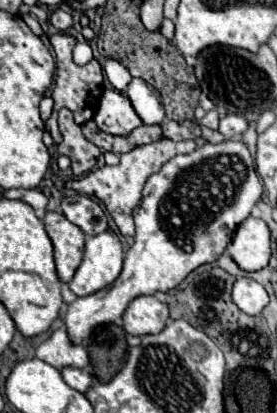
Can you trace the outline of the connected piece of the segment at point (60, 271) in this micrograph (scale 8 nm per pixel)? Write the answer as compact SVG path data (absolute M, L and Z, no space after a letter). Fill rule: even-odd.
M47 213L45 231L53 241L55 249L55 267L61 283L69 283L83 259L85 235L79 227L69 223L63 213Z

